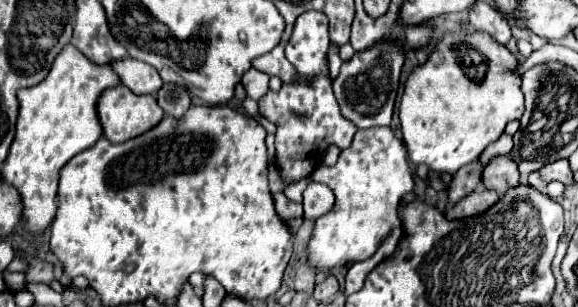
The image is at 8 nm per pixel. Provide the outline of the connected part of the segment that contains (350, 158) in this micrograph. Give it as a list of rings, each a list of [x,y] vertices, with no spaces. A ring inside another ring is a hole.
[[[390,126],[358,130],[350,148],[340,152],[334,166],[320,166],[312,180],[330,186],[336,204],[316,220],[314,234],[308,242],[310,266],[330,270],[346,264],[356,264],[370,258],[380,240],[398,224],[396,206],[404,194],[414,190],[414,174],[408,166],[408,152]]]

